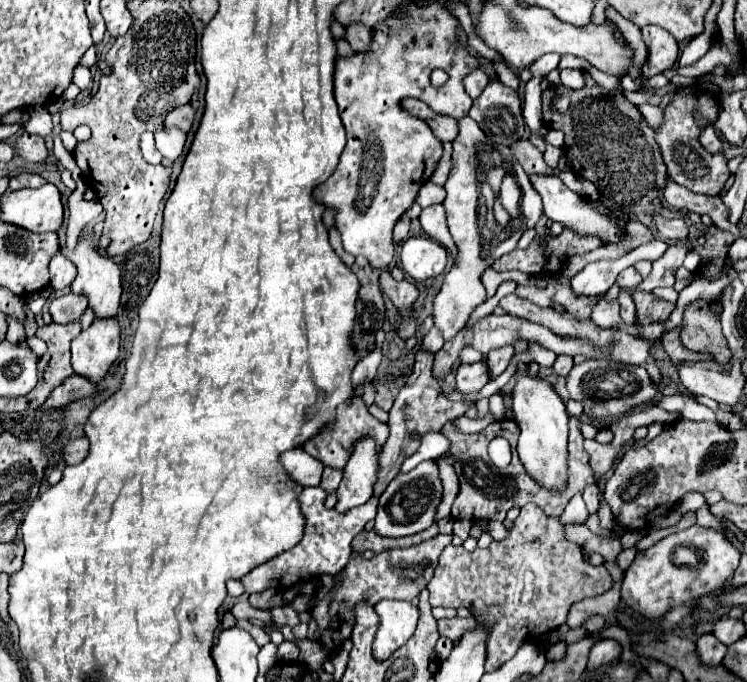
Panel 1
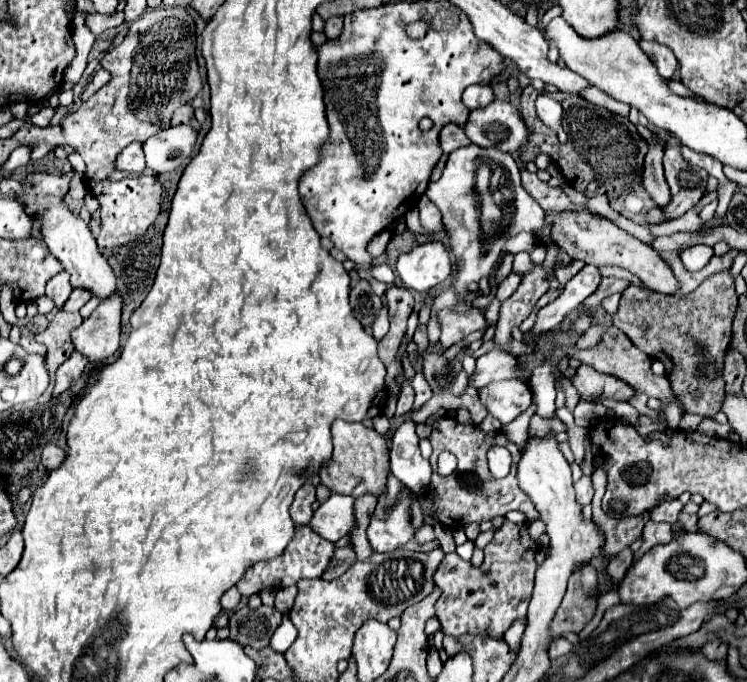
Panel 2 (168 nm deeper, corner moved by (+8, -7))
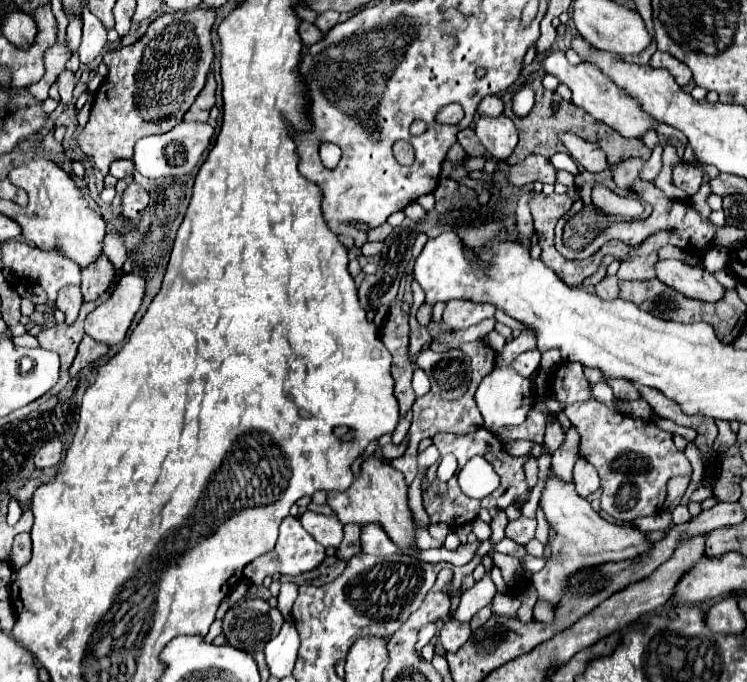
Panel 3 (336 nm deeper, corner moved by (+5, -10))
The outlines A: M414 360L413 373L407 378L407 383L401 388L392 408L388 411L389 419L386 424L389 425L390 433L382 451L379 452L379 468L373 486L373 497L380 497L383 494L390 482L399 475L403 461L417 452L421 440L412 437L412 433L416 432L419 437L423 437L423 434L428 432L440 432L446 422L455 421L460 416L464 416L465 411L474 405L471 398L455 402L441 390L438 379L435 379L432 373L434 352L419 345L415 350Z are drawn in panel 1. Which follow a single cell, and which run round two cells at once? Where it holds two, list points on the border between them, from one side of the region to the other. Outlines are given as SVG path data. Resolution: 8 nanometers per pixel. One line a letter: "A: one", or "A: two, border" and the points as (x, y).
A: one

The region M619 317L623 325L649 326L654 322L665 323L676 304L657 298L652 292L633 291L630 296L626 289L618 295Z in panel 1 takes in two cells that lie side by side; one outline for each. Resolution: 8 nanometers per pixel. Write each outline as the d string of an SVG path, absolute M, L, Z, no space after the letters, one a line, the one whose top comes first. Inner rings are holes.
M621 289L618 295L619 302L619 317L622 318L623 325L636 324L636 309L632 297L626 292L626 289Z
M633 291L631 297L636 309L636 326L665 323L676 306L674 302L657 298L652 292Z

